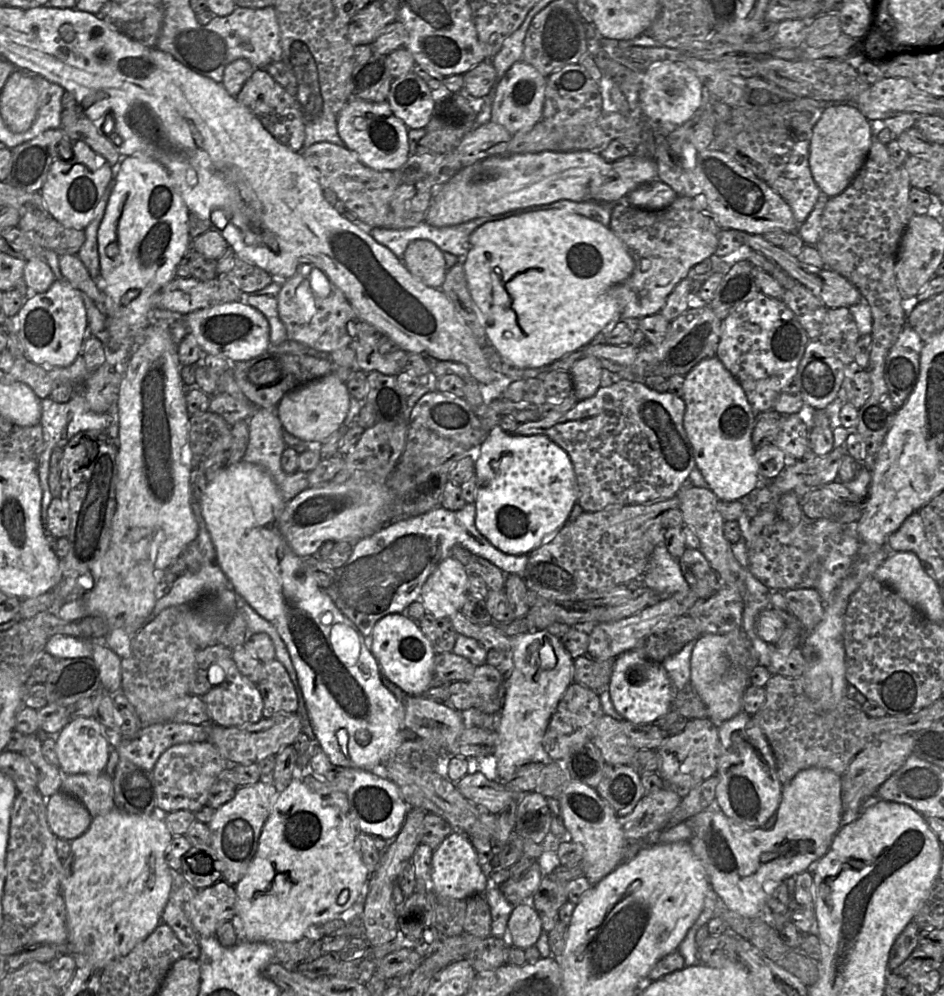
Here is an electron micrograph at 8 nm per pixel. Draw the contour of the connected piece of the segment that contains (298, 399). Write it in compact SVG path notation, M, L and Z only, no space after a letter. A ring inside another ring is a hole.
M329 374L287 393L277 405L277 414L285 431L303 441L320 445L343 424L350 399L346 383Z

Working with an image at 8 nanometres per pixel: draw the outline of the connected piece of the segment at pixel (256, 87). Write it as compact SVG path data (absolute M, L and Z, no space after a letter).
M256 69L236 96L280 143L301 154L305 140L305 122L293 98L263 69Z

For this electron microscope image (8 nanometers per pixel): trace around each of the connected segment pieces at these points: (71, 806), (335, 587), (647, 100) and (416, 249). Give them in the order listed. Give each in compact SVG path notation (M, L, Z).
M59 791L46 800L48 825L57 838L73 841L91 825L93 817L74 796Z
M467 504L461 509L457 511L449 511L446 510L440 506L437 506L436 508L432 509L429 512L426 512L424 514L415 516L413 518L409 518L406 520L402 520L393 524L389 524L378 530L376 533L369 537L362 538L356 542L350 542L353 543L353 549L352 553L347 560L347 562L339 569L336 570L336 575L334 582L330 587L327 589L323 589L327 592L329 597L332 599L336 607L359 629L359 631L362 633L364 637L367 637L371 635L374 625L383 617L385 617L388 614L404 614L404 611L407 609L407 607L414 601L419 600L422 587L425 584L428 577L432 574L432 572L437 568L439 563L443 561L448 556L451 556L451 550L454 545L461 545L464 548L468 549L472 554L478 555L486 560L488 560L490 563L495 565L497 568L505 572L506 574L517 574L522 578L523 572L525 570L527 561L528 561L528 555L526 554L520 554L520 555L512 555L512 554L506 554L499 549L495 548L485 537L483 537L475 526L475 515L476 515L476 508L475 504Z
M670 61L654 62L643 72L639 101L643 114L651 121L680 126L692 118L703 102L703 85L685 66Z
M428 240L412 241L402 258L408 271L426 286L441 289L447 267L443 252Z

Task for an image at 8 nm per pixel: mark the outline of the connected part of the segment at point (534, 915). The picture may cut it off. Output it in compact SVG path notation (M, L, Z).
M529 902L514 906L507 923L507 940L512 947L526 950L535 946L542 933L540 914Z

